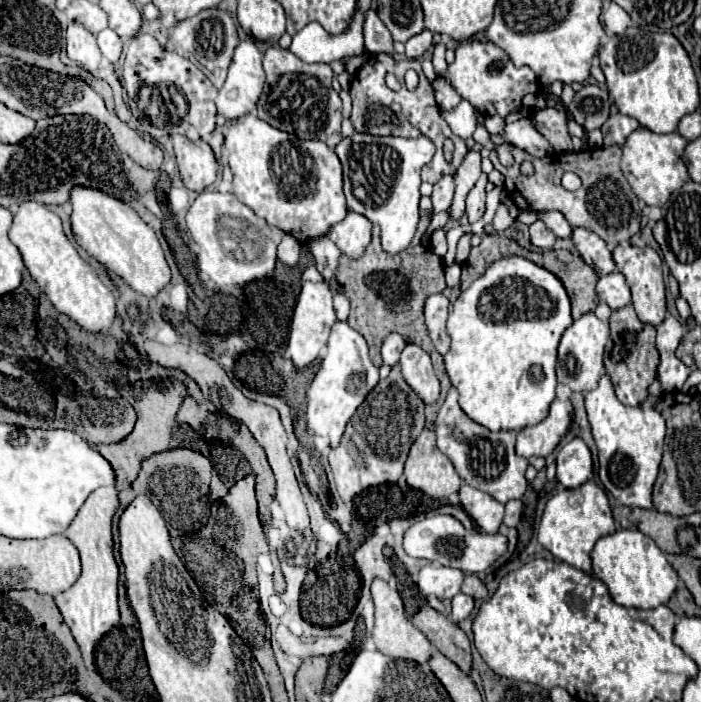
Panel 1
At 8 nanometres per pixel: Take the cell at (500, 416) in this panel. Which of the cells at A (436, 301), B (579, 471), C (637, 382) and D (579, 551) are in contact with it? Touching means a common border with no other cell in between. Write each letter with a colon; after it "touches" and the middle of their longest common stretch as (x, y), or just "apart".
A: touches (446, 329)
B: apart
C: apart
D: apart

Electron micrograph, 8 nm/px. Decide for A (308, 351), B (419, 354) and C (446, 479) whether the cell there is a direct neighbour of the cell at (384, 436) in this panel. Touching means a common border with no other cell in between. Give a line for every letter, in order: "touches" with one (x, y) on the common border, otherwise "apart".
A: apart
B: touches (409, 384)
C: touches (408, 452)

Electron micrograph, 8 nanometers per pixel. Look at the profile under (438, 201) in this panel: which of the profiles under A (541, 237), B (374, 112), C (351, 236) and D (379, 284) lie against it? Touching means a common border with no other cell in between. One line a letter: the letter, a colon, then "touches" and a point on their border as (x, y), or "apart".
A: apart
B: touches (441, 178)
C: apart
D: apart

